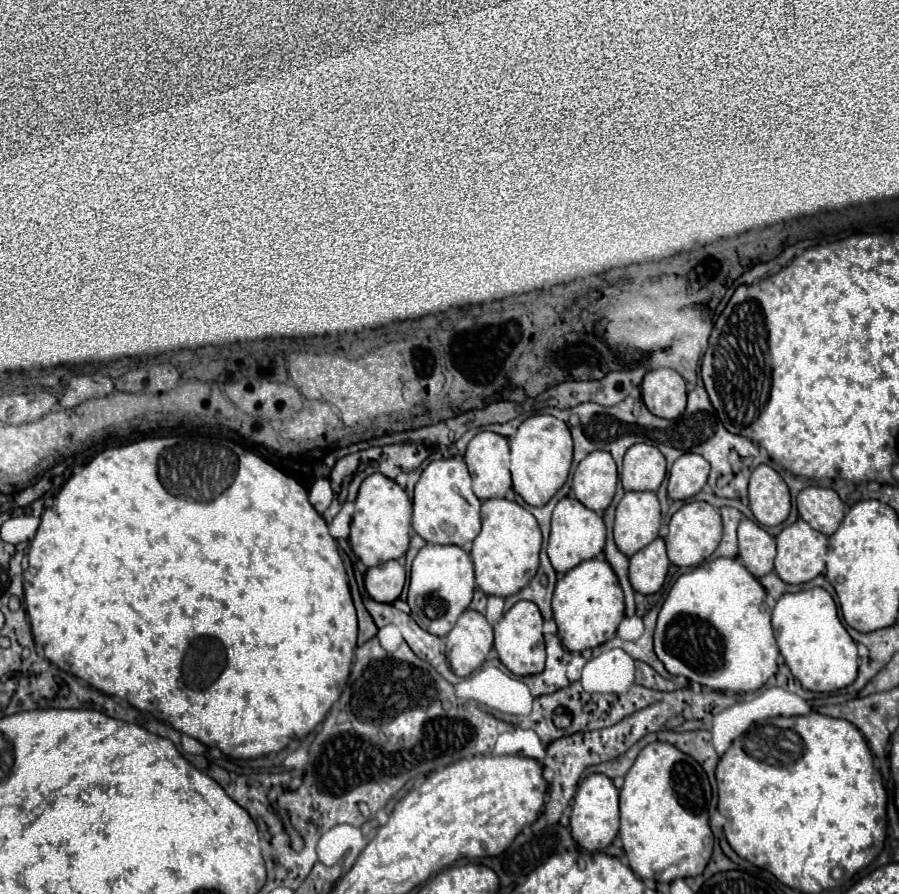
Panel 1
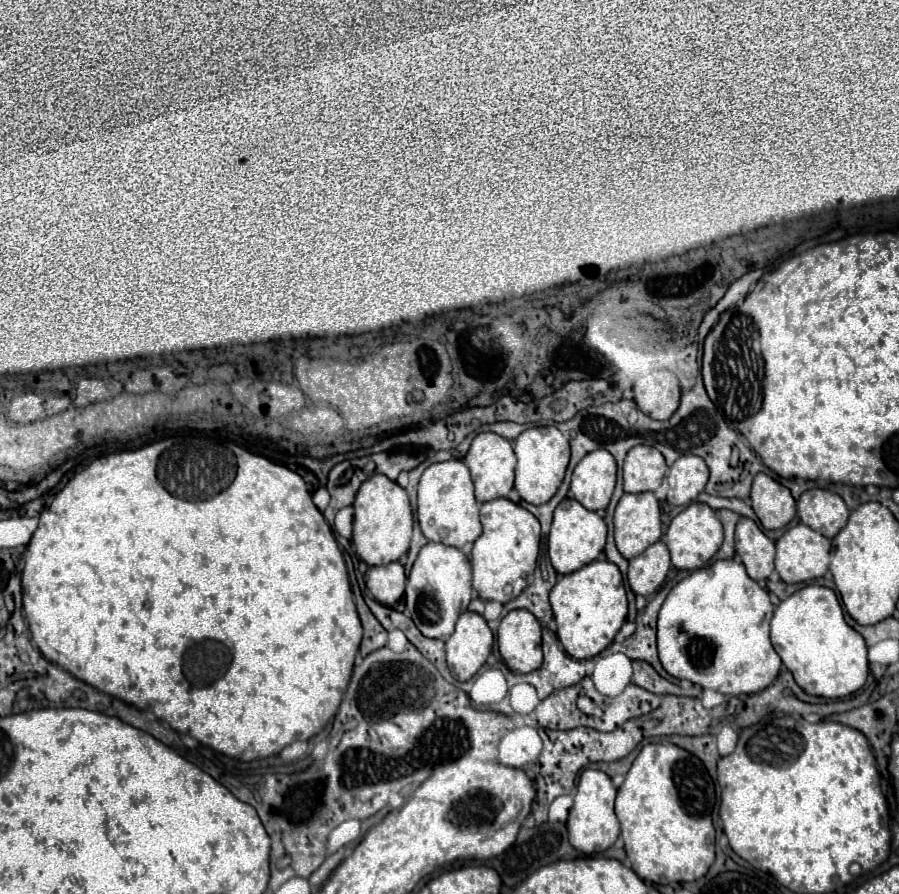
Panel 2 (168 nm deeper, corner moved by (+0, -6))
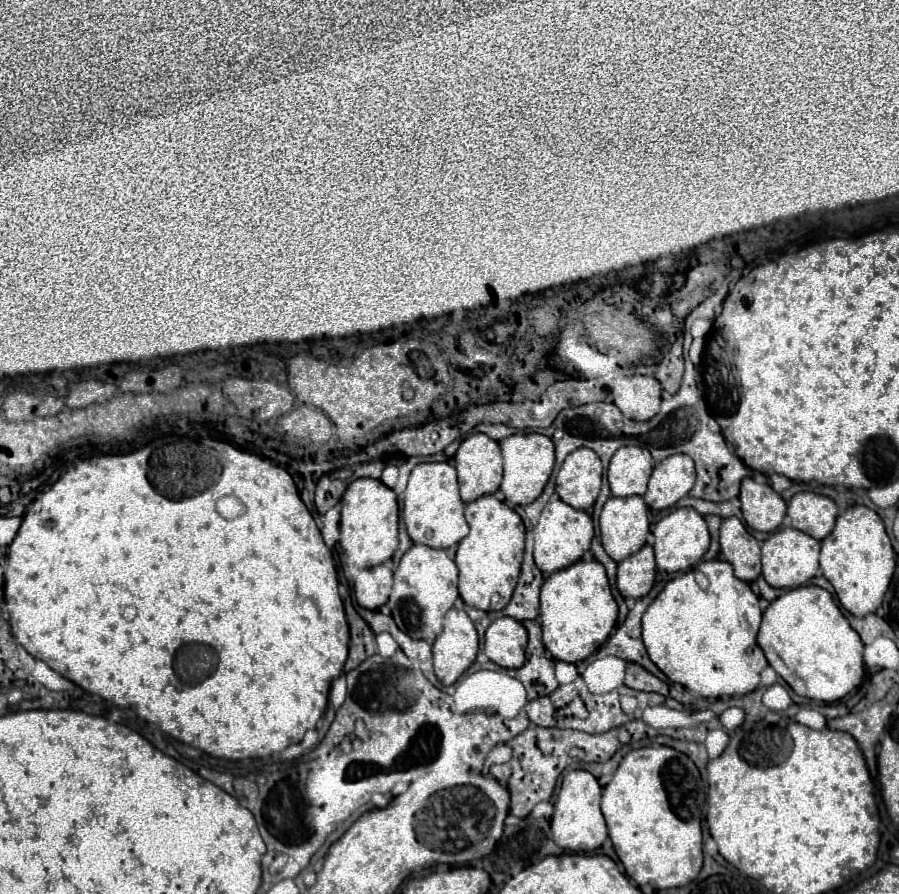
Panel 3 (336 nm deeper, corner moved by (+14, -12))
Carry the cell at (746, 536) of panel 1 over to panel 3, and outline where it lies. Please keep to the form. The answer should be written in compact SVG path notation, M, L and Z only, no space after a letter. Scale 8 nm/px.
M724 519L720 529L722 557L734 567L734 575L746 583L760 575L760 545L740 519Z

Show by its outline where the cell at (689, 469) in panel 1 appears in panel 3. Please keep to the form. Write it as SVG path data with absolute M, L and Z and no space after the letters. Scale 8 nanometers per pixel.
M672 455L654 467L644 501L650 509L670 509L690 493L694 481L694 461L686 455Z

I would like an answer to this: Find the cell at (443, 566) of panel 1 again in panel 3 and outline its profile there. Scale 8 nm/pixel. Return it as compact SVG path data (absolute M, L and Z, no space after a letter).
M414 543L394 573L394 589L388 599L392 619L412 639L434 641L442 633L442 621L458 599L458 567L442 549Z

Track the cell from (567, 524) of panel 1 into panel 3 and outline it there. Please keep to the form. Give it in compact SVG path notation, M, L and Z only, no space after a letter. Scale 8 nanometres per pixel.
M550 499L544 505L542 515L534 527L534 561L538 569L546 575L562 571L582 559L582 555L590 549L592 537L594 537L592 519L584 511L578 511L560 499Z

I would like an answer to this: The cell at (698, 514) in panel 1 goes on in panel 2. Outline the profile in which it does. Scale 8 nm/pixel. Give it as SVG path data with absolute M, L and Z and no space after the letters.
M690 503L682 513L678 513L666 531L666 547L676 569L700 569L704 567L722 545L722 523L716 517L716 511L706 503Z

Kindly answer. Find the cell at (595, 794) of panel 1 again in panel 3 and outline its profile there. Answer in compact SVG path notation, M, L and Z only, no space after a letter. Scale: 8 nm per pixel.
M574 769L564 775L562 787L556 795L554 813L550 819L552 837L554 837L556 845L575 853L592 852L602 847L608 838L608 831L607 825L604 823L604 815L600 811L600 797L602 797L602 787L592 777L592 773Z

